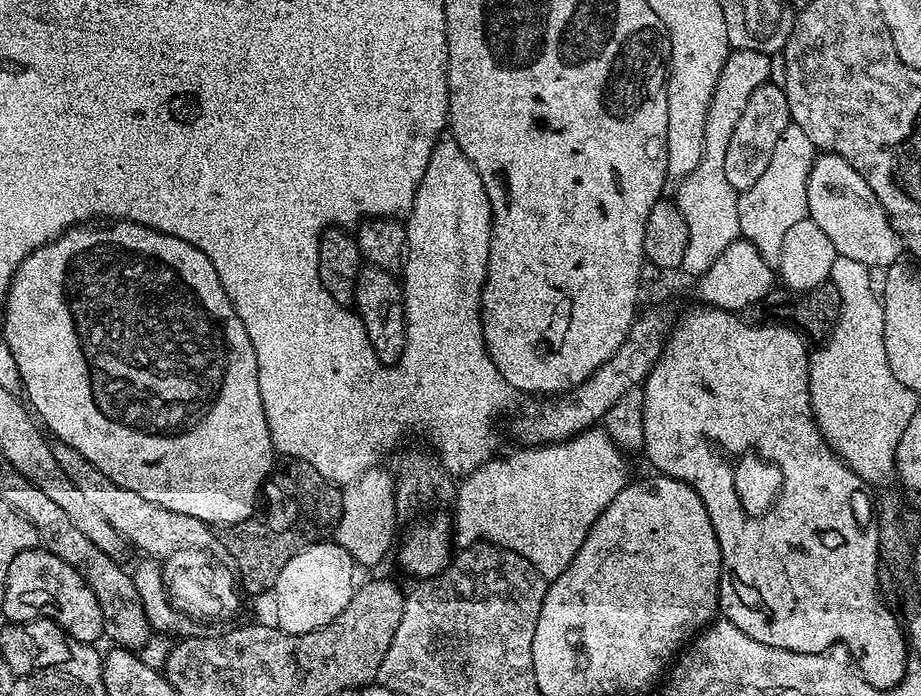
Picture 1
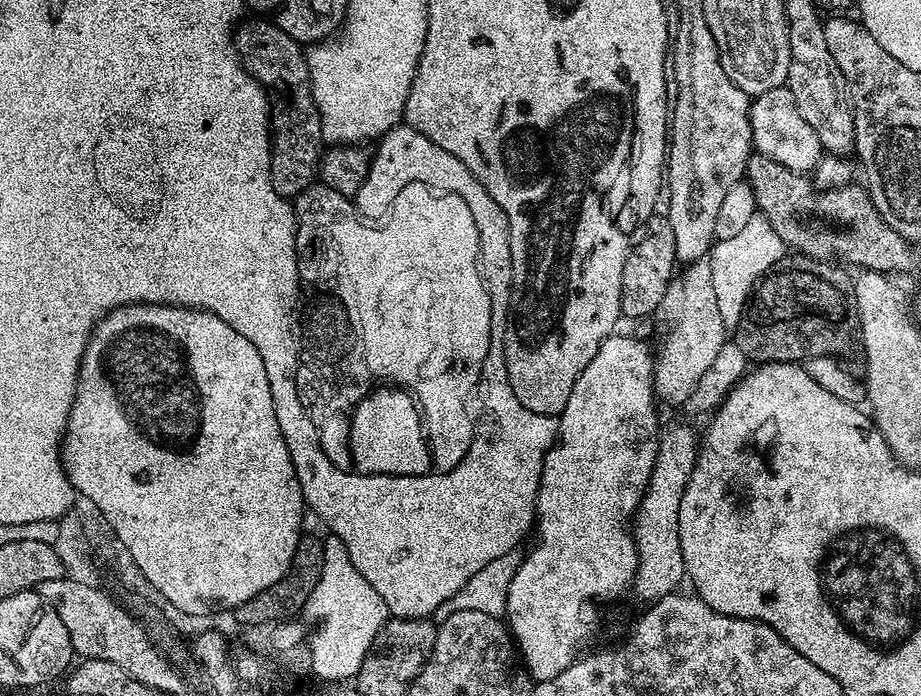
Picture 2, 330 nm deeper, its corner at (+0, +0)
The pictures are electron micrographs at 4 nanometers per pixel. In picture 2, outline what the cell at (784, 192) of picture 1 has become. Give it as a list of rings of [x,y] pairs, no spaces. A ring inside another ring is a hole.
[[[759,214],[750,218],[750,223],[734,238],[716,240],[713,243],[708,264],[714,281],[714,299],[718,301],[718,311],[722,313],[725,329],[736,329],[738,322],[744,317],[744,309],[748,306],[748,297],[752,295],[753,288],[785,254],[786,246],[782,238],[778,238],[768,219]]]

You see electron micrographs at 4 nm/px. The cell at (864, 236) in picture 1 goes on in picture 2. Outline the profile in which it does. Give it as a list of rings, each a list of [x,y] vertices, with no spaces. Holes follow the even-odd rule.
[[[787,86],[766,90],[766,94],[751,101],[750,126],[752,146],[759,155],[768,156],[790,170],[805,174],[811,173],[819,165],[822,149],[818,134],[814,134],[810,122],[798,114],[798,106],[794,106],[794,94],[790,94]]]

